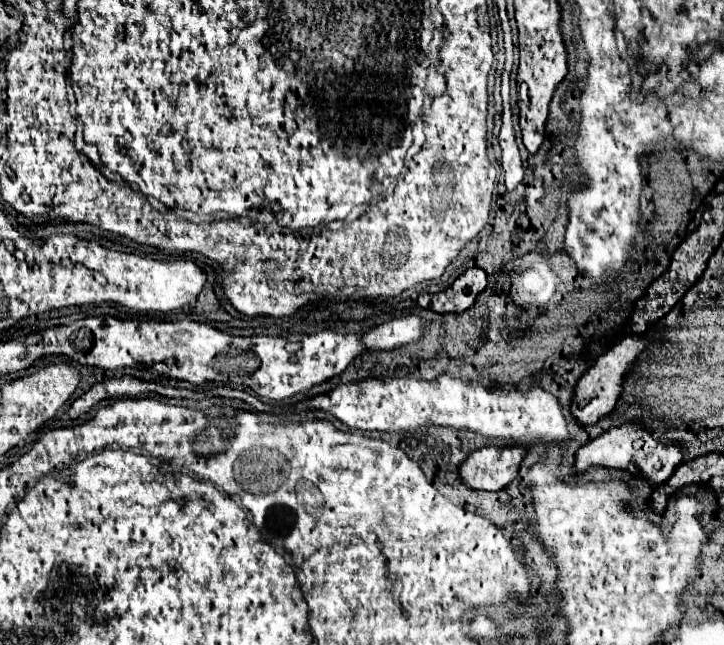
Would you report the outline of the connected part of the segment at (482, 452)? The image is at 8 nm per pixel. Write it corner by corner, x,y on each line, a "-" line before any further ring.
482,447
476,449
460,467
460,475
470,489
498,491
518,473
524,451
520,447

